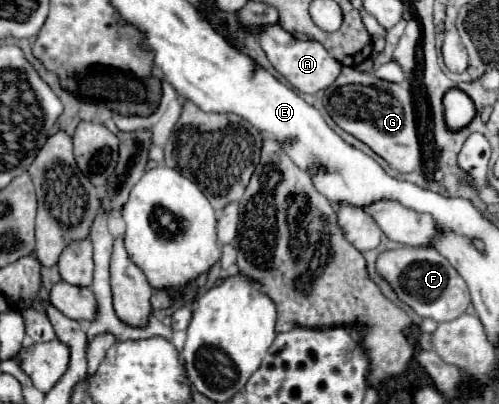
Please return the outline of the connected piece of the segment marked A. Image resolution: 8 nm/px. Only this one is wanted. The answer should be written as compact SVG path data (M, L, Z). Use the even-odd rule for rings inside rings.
M265 25L259 31L259 43L263 47L263 51L267 53L271 65L299 91L303 93L317 93L327 89L341 73L341 63L335 61L321 43L317 41L301 41L297 37L293 37L291 33L283 31L281 25Z

